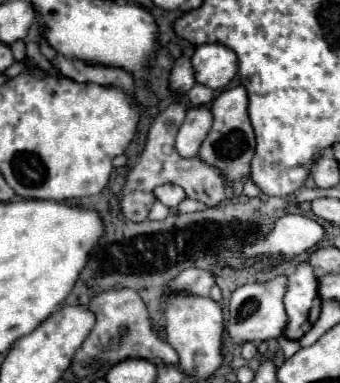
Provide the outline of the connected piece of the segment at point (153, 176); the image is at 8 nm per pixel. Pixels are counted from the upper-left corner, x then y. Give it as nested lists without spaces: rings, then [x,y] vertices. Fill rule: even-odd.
[[[173,102],[151,124],[145,150],[141,152],[139,162],[131,168],[127,182],[125,182],[125,188],[123,188],[121,210],[123,210],[125,218],[129,218],[133,222],[147,220],[147,214],[149,214],[151,204],[155,200],[153,190],[161,184],[167,184],[167,182],[169,184],[183,184],[183,190],[187,192],[189,198],[201,200],[207,206],[217,206],[217,204],[233,198],[233,188],[229,186],[229,182],[225,180],[221,170],[201,162],[201,158],[197,158],[197,156],[195,158],[181,158],[177,154],[177,150],[175,150],[175,126],[179,130],[179,126],[185,120],[185,114],[187,114],[187,106],[181,102]]]

